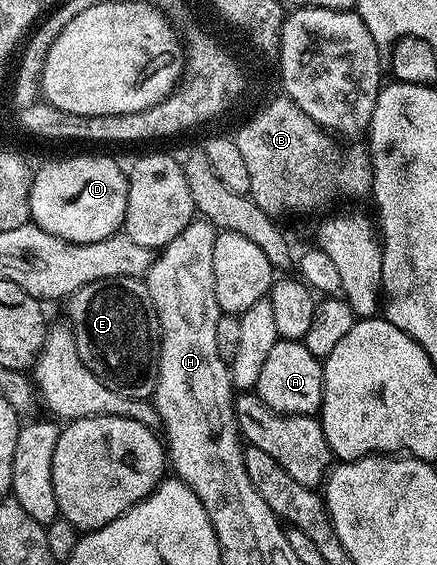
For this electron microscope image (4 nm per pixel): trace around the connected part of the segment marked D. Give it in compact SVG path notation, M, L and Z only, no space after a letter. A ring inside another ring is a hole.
M69 155L66 159L53 159L33 171L29 217L47 233L66 239L68 243L103 241L103 237L118 234L125 226L128 188L129 180L123 167L121 171L120 165L105 155Z

